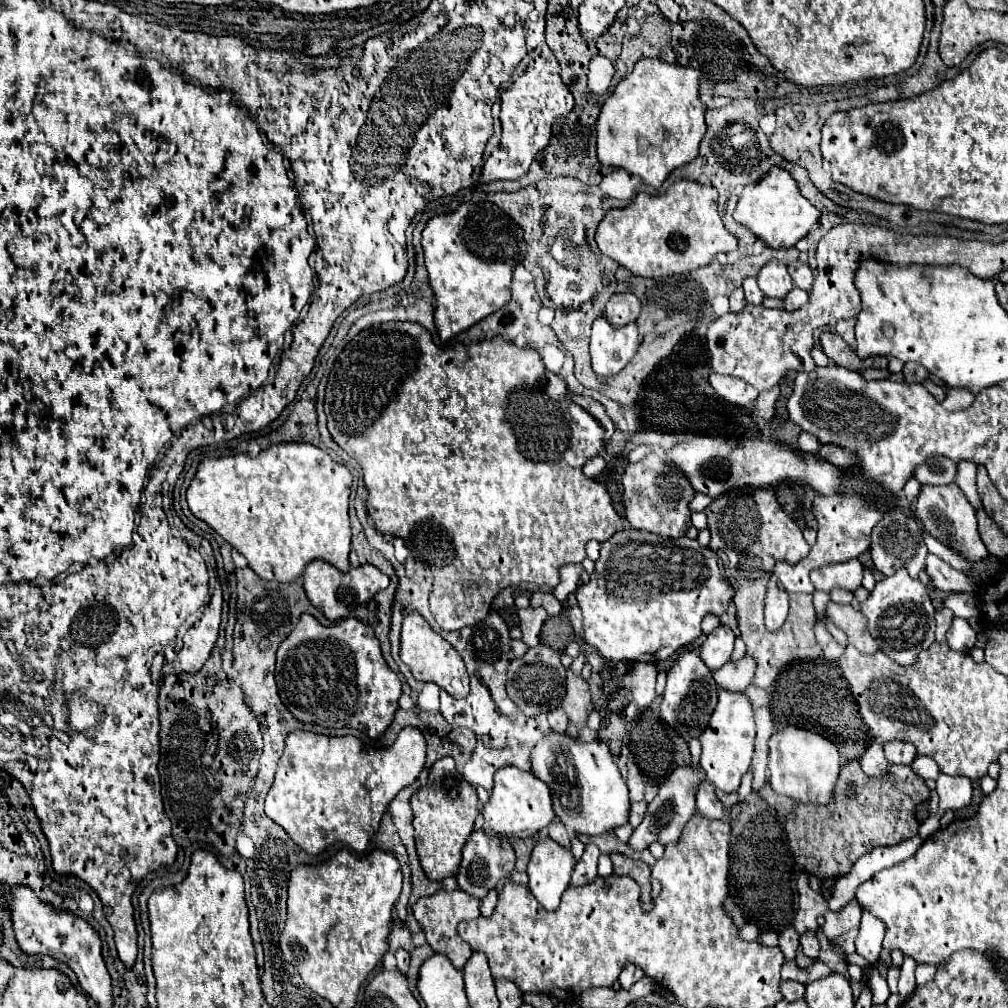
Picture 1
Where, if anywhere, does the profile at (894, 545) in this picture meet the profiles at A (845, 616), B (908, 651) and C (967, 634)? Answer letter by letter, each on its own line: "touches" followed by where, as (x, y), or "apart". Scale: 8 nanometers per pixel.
A: apart
B: touches (905, 570)
C: apart

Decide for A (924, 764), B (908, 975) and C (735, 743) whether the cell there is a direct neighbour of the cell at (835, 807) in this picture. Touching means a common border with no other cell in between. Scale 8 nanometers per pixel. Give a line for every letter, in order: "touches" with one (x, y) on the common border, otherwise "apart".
A: touches (916, 774)
B: apart
C: apart

